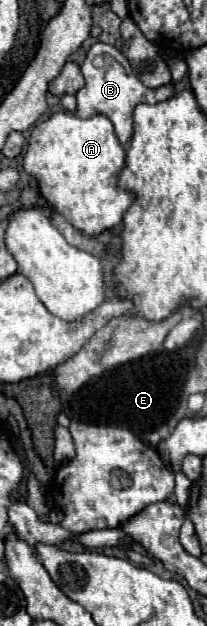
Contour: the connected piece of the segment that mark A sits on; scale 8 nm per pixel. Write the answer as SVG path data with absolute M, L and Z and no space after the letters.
M56 113L50 119L38 123L28 139L28 151L24 155L24 171L32 175L40 187L44 199L78 231L84 235L100 235L122 223L122 215L134 201L132 193L118 189L118 175L124 167L124 147L118 143L114 125L104 115L80 119L74 113Z

